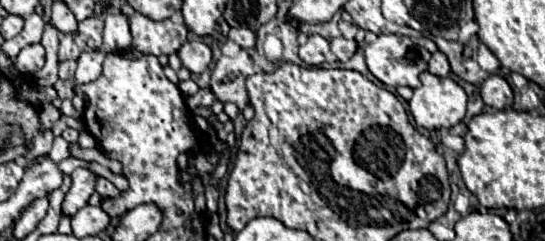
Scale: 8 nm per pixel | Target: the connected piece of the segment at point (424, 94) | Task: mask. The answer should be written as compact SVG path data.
M422 72L422 86L414 90L410 112L418 126L428 130L452 128L466 116L466 92L452 80Z

